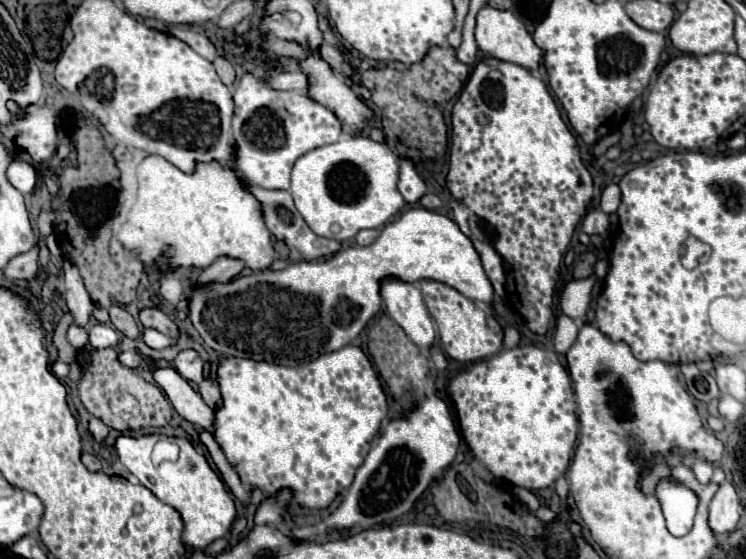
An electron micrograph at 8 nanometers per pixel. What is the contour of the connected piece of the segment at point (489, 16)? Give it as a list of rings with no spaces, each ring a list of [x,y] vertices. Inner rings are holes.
[[[483,7],[477,13],[475,39],[477,39],[479,49],[487,57],[493,57],[493,59],[499,59],[499,61],[509,61],[509,63],[515,63],[515,65],[525,67],[529,71],[539,69],[539,65],[543,61],[543,51],[535,45],[533,37],[525,29],[525,25],[511,11],[497,11],[493,7]]]

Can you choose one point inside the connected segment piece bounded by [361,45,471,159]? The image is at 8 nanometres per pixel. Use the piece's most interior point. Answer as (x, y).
(414, 126)

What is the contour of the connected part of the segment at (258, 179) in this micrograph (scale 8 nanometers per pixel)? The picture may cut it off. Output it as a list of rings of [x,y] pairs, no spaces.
[[[245,73],[233,93],[233,151],[241,173],[265,189],[289,189],[291,167],[297,157],[315,147],[335,143],[341,137],[339,117],[299,91],[279,91],[263,85],[251,73]]]

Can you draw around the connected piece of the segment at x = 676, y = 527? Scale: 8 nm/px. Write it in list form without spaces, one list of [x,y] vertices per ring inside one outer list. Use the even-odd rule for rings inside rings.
[[[665,477],[657,483],[655,497],[661,503],[663,517],[667,521],[667,529],[675,537],[683,537],[691,531],[693,519],[699,507],[699,495],[683,483],[675,483],[675,479]]]

